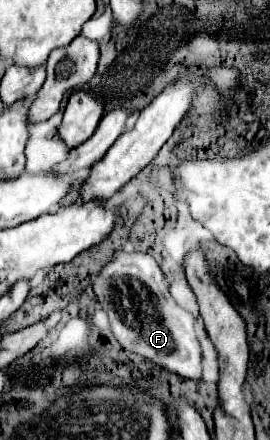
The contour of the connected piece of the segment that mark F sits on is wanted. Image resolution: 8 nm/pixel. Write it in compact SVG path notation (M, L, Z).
M117 250L93 280L93 290L109 314L111 330L119 344L183 378L201 378L201 346L195 334L195 318L173 300L153 256Z

